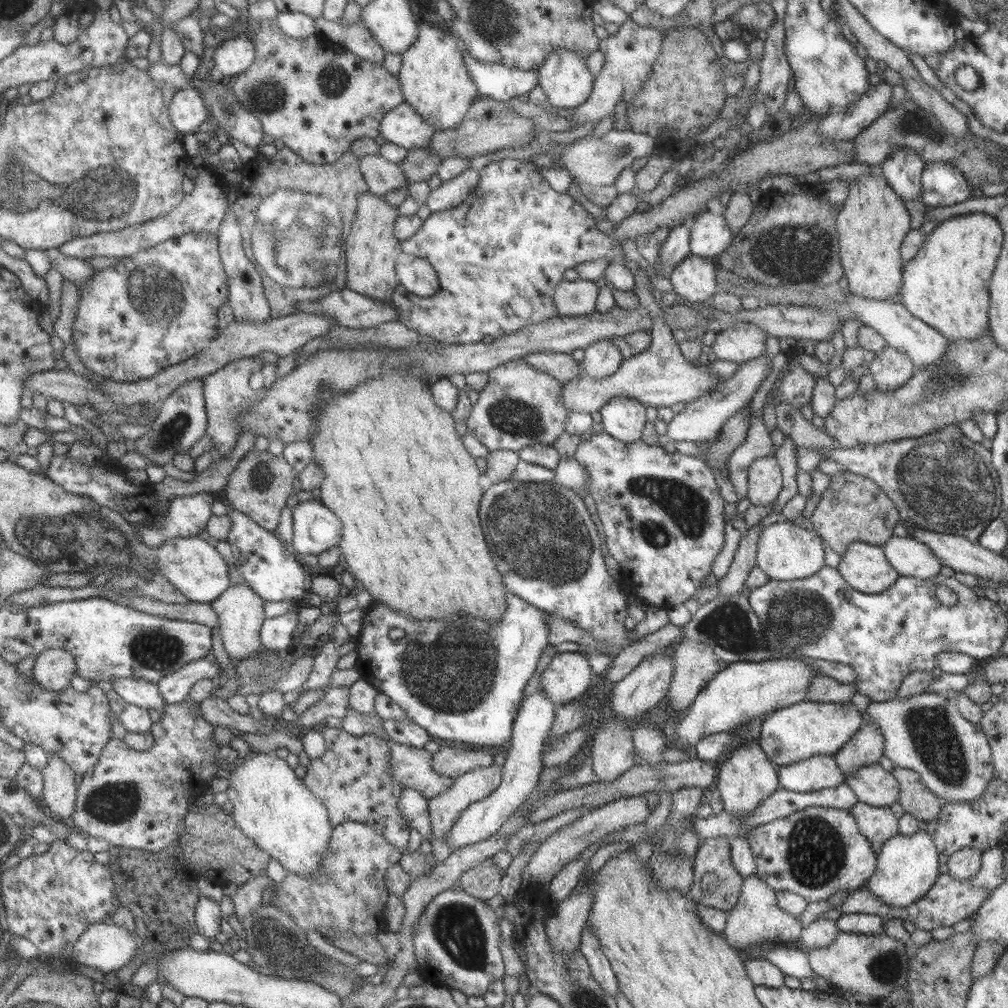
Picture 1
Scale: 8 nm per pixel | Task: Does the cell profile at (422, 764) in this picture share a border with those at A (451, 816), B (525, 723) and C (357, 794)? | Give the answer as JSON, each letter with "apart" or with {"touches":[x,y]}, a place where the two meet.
{"A":{"touches":[441,791]},"B":"apart","C":{"touches":[388,767]}}

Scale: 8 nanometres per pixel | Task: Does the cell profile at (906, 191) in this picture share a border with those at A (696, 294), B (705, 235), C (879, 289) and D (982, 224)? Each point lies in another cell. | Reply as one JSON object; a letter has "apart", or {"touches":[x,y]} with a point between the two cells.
{"A":"apart","B":"apart","C":{"touches":[891,187]},"D":"apart"}

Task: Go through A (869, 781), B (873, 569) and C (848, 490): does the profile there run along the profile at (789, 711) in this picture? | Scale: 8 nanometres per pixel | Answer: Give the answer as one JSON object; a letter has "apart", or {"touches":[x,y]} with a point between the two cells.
{"A":"apart","B":"apart","C":"apart"}

